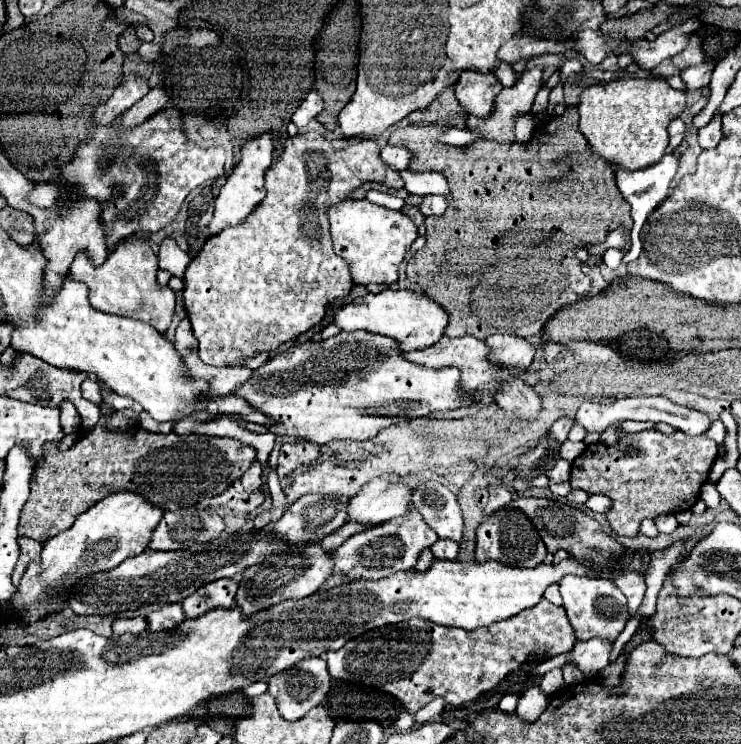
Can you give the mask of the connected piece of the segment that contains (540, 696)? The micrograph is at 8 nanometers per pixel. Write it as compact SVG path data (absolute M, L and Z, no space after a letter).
M532 686L528 688L520 700L518 700L518 716L526 722L534 722L548 706L548 696L538 688L538 686Z

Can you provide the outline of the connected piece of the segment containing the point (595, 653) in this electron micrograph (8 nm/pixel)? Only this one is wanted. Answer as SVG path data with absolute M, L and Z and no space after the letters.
M592 638L586 642L576 642L568 662L576 664L588 678L590 674L598 674L610 662L610 652L612 642L604 642L604 638Z

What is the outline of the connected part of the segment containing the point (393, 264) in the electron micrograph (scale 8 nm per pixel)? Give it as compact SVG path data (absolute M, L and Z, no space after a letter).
M344 200L328 208L332 246L350 266L354 284L392 284L398 280L398 264L410 244L418 238L418 230L408 216L368 200Z

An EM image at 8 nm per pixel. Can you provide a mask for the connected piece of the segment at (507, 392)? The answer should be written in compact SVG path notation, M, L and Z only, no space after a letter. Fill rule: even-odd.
M508 378L492 394L494 394L494 400L504 410L516 412L518 418L534 420L536 412L540 410L540 396L530 388L532 386L526 384L522 378Z

